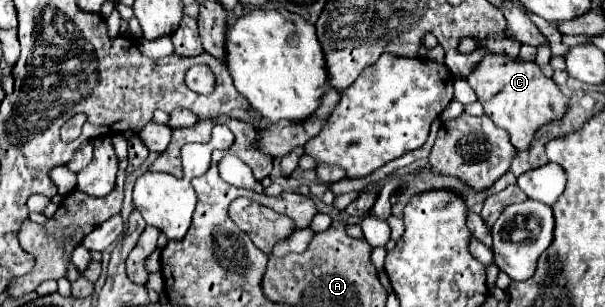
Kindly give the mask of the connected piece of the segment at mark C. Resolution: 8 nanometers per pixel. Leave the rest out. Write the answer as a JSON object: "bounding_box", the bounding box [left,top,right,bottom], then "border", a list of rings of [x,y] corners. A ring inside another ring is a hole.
{"bounding_box":[465,56,569,150],"border":[[[485,56],[485,60],[481,60],[481,64],[477,64],[465,80],[475,90],[485,114],[497,128],[507,130],[511,144],[519,150],[529,148],[533,132],[539,126],[561,118],[569,102],[567,94],[551,78],[547,78],[535,62],[525,62],[521,58],[509,60],[509,56]]]}

